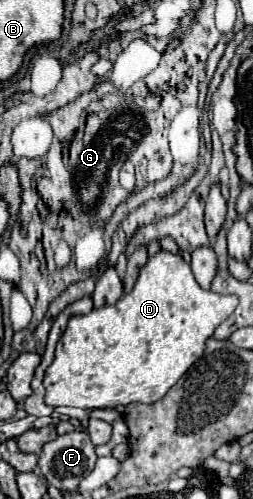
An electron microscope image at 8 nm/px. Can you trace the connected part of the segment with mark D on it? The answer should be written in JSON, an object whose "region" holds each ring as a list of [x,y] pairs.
{"region":[[[159,251],[149,257],[139,271],[135,287],[117,303],[91,309],[85,315],[73,315],[69,319],[67,329],[57,343],[55,359],[43,377],[45,403],[51,407],[71,405],[81,409],[115,409],[135,401],[159,401],[203,355],[205,341],[213,335],[215,327],[235,311],[237,303],[235,295],[217,295],[201,289],[191,273],[191,267],[179,253]]]}

